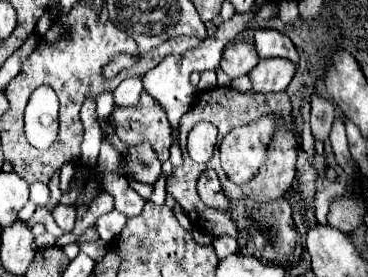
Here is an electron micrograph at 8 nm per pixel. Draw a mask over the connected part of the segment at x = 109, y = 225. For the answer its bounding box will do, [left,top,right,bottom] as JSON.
[95,209,127,243]

